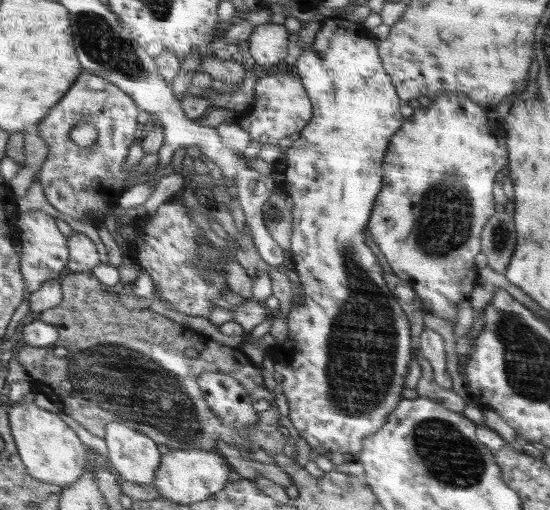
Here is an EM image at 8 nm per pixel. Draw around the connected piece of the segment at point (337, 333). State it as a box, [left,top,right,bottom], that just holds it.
[272,16,411,467]

